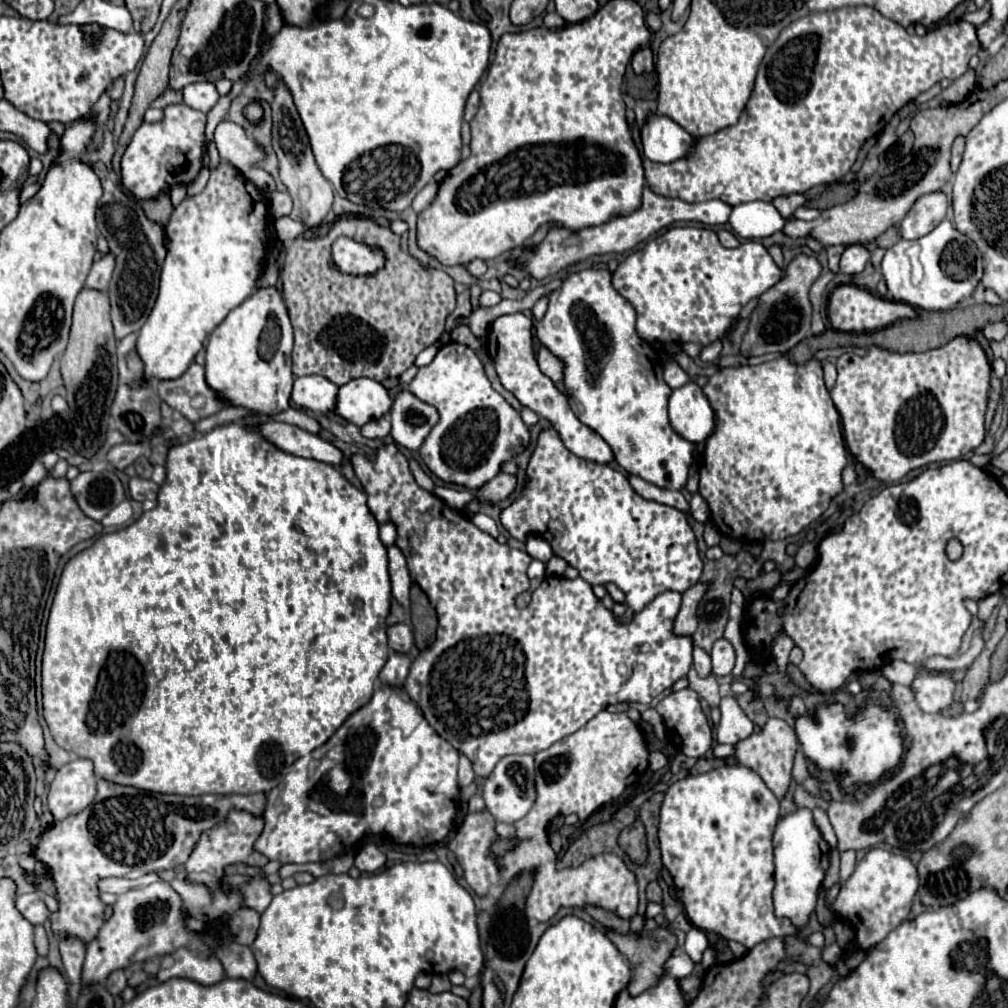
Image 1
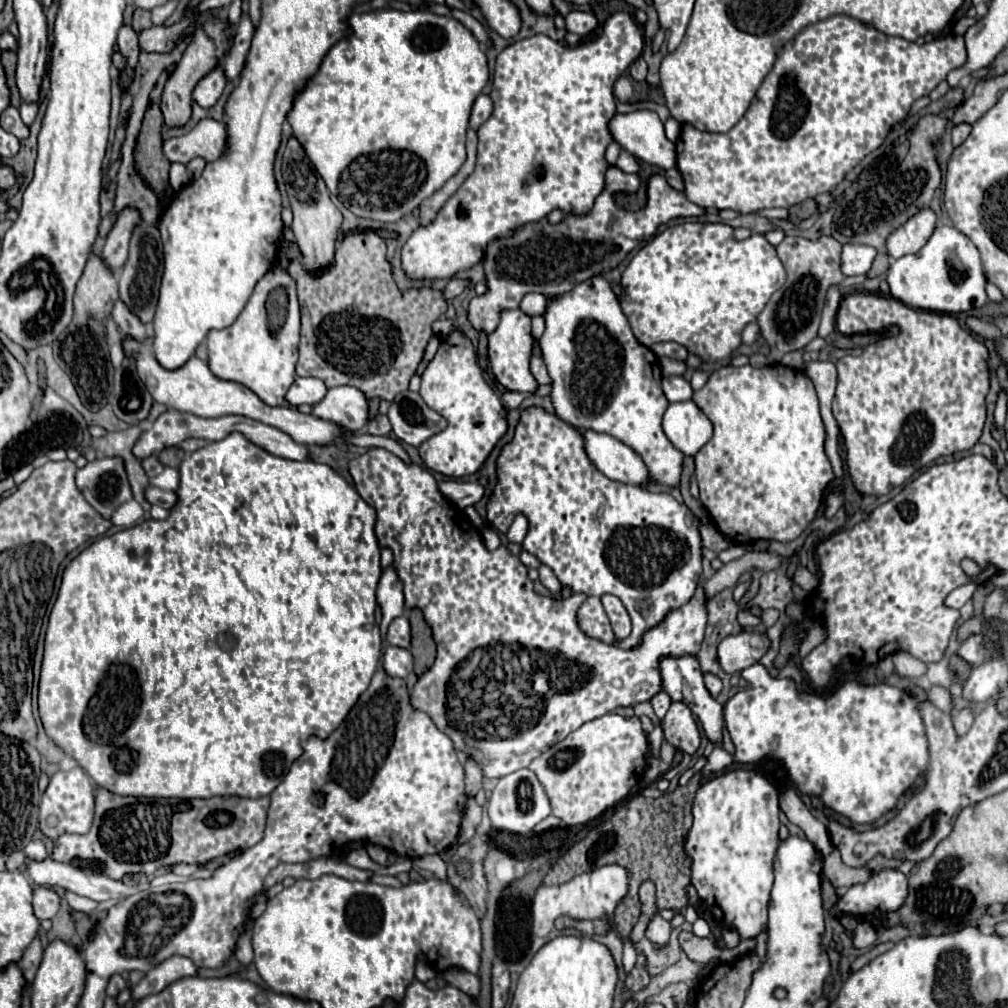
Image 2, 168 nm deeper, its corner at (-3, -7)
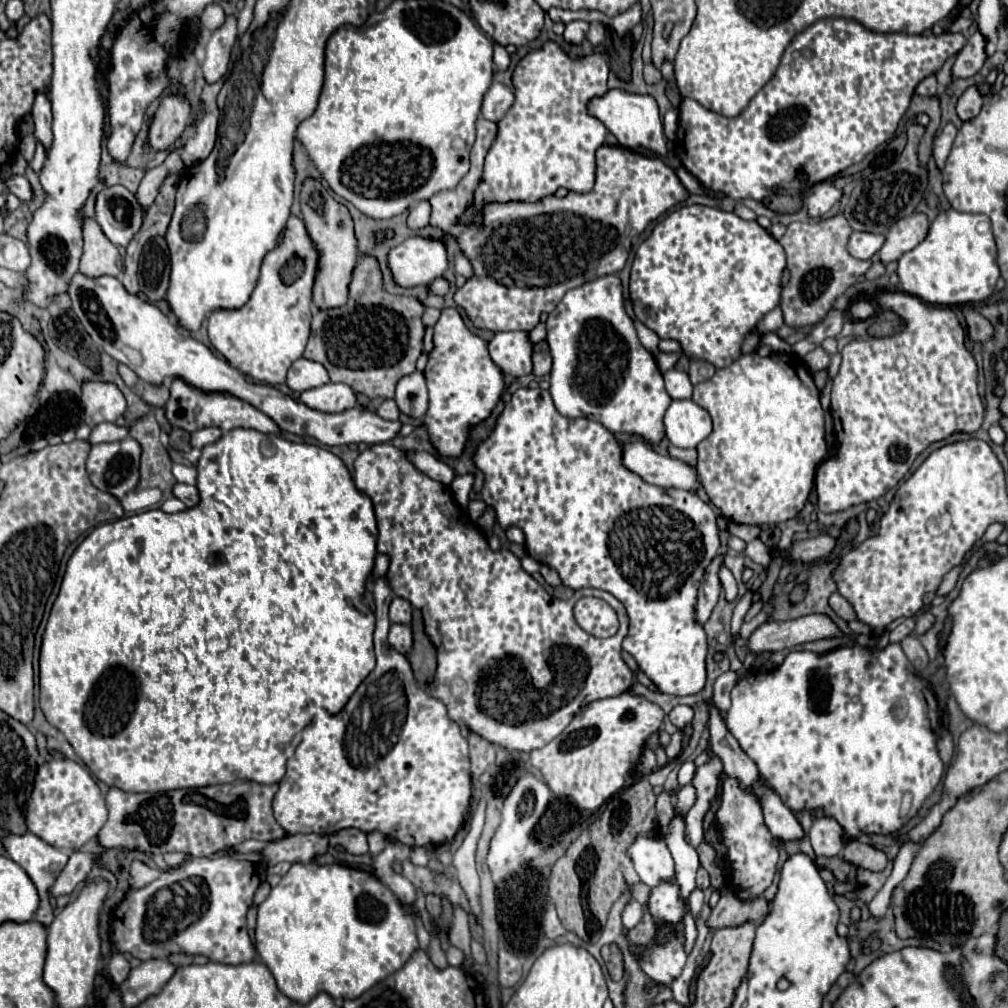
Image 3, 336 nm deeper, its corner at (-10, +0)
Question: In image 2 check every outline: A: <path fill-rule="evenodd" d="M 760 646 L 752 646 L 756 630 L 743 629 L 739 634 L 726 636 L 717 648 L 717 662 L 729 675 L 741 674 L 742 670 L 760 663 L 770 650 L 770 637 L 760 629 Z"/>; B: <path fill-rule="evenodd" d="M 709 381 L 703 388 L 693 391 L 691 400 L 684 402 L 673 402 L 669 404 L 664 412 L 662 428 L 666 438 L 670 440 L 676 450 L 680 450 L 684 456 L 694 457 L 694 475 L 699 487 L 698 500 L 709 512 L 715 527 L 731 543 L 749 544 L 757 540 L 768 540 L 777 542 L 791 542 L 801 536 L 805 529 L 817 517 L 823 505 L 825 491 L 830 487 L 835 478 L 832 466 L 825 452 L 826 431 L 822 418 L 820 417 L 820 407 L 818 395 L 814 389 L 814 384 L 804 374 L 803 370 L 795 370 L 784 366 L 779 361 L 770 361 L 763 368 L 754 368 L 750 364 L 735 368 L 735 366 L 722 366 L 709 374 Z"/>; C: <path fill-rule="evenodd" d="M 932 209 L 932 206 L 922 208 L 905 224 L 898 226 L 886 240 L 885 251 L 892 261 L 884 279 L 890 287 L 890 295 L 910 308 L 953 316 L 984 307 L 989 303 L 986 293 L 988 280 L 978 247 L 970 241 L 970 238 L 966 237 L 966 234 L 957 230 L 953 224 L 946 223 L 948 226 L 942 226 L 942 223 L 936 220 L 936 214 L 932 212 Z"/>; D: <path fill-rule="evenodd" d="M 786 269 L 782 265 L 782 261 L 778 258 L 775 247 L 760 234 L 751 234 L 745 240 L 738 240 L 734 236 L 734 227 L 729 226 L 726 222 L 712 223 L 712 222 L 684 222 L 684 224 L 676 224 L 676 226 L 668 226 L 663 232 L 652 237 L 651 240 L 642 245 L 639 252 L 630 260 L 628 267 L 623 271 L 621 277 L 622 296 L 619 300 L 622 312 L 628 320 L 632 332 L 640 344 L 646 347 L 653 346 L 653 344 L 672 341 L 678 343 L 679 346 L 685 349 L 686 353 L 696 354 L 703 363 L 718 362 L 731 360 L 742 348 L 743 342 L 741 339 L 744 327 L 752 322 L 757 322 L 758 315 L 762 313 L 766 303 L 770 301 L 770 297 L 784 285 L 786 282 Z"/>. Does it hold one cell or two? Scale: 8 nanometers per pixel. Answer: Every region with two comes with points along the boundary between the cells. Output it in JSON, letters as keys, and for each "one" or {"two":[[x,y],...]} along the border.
{"A":"one","B":{"two":[[692,399],[693,403],[712,424],[712,434],[694,456]]},"C":{"two":[[939,223],[918,251],[901,255],[892,260]]},"D":"one"}

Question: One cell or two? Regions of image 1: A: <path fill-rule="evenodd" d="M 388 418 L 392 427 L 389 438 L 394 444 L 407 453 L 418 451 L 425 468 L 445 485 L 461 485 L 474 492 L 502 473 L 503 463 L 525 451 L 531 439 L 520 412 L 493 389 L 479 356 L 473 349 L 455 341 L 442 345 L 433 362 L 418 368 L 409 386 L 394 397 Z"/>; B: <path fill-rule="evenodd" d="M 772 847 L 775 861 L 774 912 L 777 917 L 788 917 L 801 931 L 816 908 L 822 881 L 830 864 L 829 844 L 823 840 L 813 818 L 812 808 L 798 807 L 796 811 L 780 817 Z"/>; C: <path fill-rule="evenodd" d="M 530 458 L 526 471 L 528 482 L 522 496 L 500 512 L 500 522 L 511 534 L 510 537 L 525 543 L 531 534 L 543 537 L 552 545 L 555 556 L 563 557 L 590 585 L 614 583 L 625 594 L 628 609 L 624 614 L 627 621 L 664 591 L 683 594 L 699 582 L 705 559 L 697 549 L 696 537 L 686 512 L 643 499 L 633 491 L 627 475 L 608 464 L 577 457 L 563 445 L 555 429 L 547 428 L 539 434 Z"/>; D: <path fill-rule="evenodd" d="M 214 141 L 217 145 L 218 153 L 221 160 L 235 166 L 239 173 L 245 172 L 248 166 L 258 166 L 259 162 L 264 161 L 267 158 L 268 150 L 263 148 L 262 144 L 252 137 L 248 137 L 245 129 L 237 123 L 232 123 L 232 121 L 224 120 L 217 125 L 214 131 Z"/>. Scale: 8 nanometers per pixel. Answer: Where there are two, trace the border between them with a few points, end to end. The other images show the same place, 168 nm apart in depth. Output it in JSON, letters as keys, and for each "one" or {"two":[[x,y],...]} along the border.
{"A":{"two":[[406,387],[419,399],[430,404],[438,415],[437,421],[430,428],[418,450]]},"B":"one","C":"one","D":"one"}

